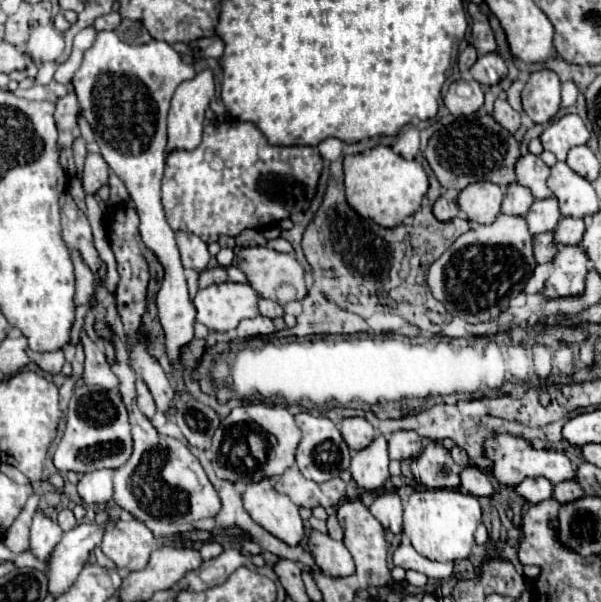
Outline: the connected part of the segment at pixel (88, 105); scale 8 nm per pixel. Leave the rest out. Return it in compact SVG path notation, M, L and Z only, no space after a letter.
M98 32L94 44L86 50L82 66L76 70L72 84L78 102L84 110L84 118L94 130L94 138L100 146L110 170L124 182L130 200L140 218L140 236L146 248L150 248L164 268L164 280L156 296L158 316L166 334L166 356L172 372L180 366L180 348L194 336L196 310L188 296L186 276L180 262L174 230L168 226L160 202L160 182L166 160L166 114L170 98L176 86L194 78L194 66L184 64L180 54L166 42L150 40L146 44L130 46L122 42L116 32Z

